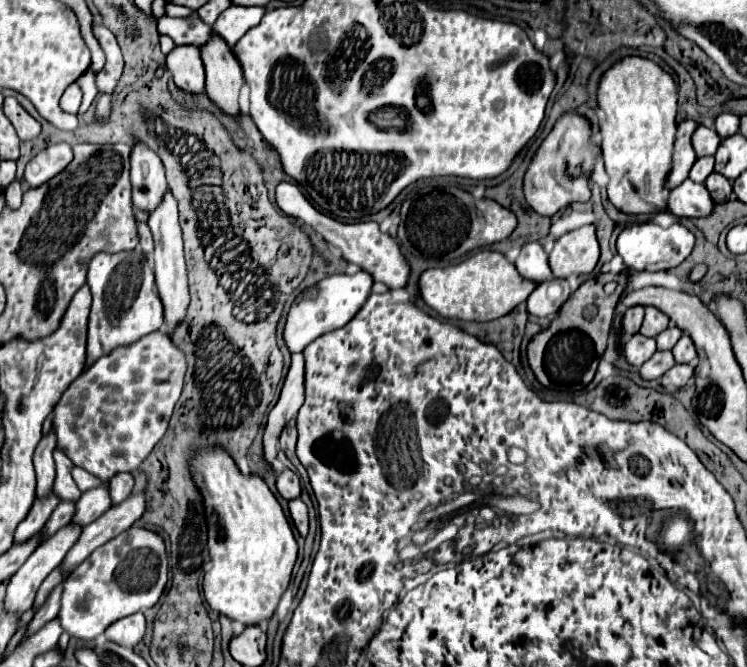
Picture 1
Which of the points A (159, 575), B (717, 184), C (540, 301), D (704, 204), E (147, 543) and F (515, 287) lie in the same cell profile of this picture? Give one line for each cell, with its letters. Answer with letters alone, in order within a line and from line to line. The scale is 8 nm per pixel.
A E
B
C
D
F

